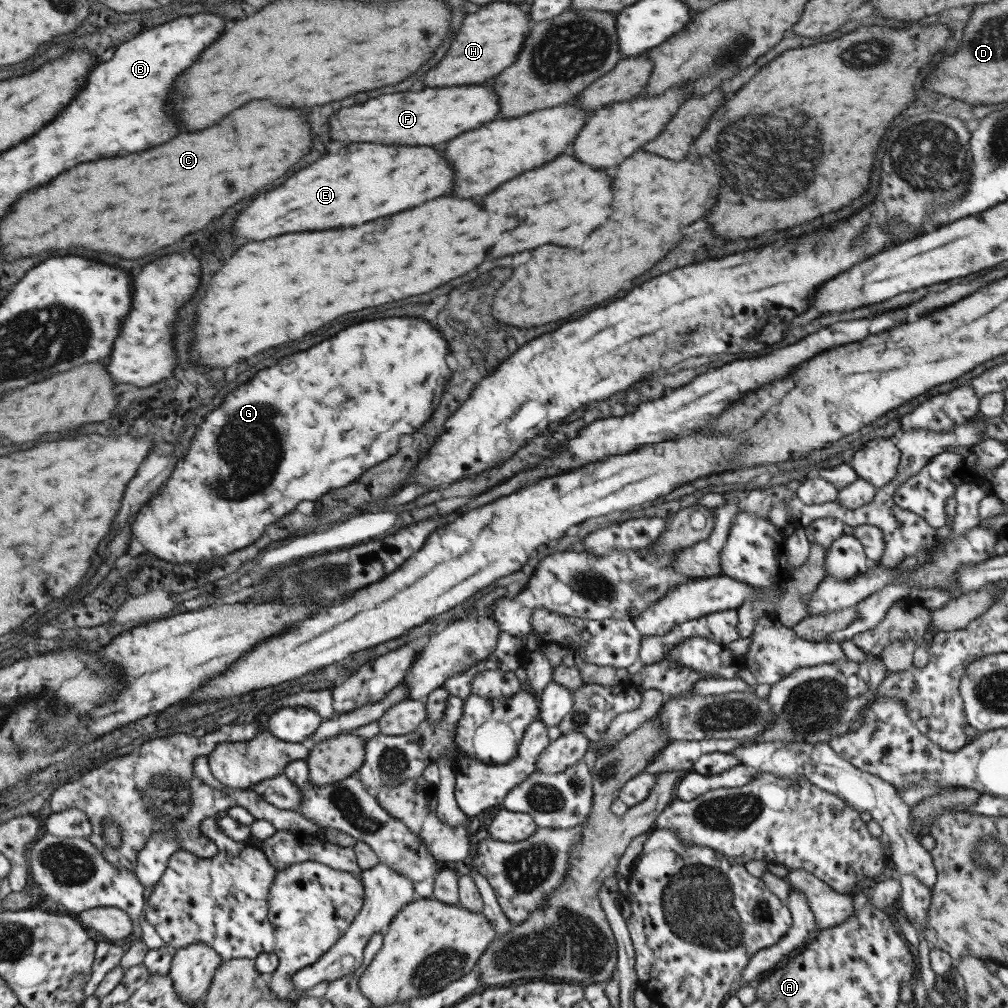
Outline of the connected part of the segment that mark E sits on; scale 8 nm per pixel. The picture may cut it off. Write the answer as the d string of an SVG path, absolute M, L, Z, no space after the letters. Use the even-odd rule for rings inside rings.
M347 144L339 148L335 154L319 158L317 162L309 164L309 168L299 170L293 178L285 180L277 190L261 194L245 208L243 214L235 216L233 222L233 236L247 238L247 240L265 240L287 232L301 232L301 230L327 230L337 226L357 226L387 214L395 214L407 208L413 208L425 200L437 198L447 194L453 186L453 170L443 158L443 152L431 146L385 146L385 144Z

